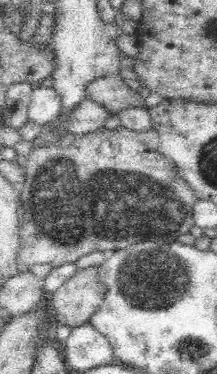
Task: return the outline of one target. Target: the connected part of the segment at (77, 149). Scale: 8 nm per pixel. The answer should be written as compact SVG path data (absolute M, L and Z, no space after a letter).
M105 126L87 133L87 135L77 135L75 133L65 134L59 143L49 142L43 147L37 146L29 152L27 165L24 171L24 181L20 185L20 201L23 211L23 221L21 221L21 233L19 249L16 253L16 262L19 271L24 272L30 269L33 264L48 263L56 268L67 263L74 263L83 255L95 253L95 251L107 251L112 249L117 251L129 245L139 243L145 240L151 241L175 241L179 235L189 233L189 229L194 225L193 203L197 201L195 192L189 187L189 184L179 177L177 169L173 162L169 161L158 148L160 139L158 133L151 127L147 131L133 131L129 128L118 126L114 129L106 129Z

